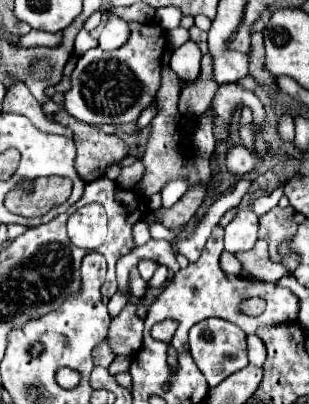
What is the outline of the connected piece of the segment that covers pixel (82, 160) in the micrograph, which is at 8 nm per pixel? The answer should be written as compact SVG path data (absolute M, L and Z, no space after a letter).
M66 111L56 113L54 117L58 123L74 131L74 143L78 147L76 167L86 183L102 177L108 165L118 163L128 155L128 145L120 137L106 135L100 127L82 123Z

